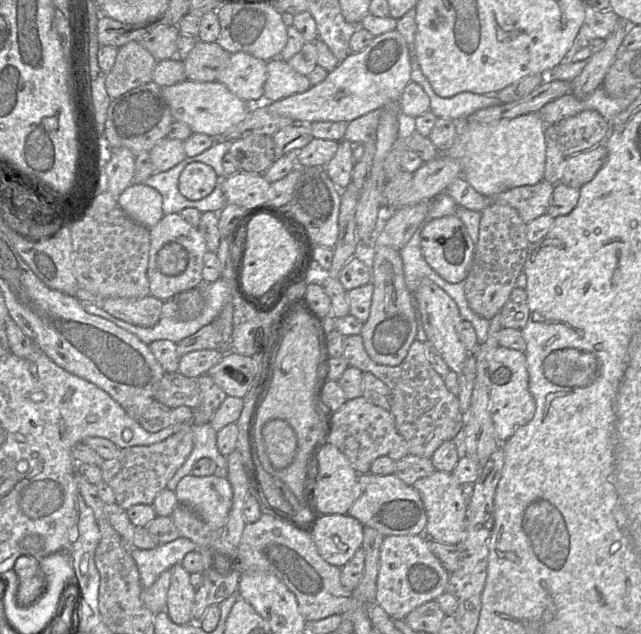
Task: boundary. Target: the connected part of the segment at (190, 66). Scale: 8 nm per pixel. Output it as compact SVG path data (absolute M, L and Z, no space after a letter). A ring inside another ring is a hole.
M197 41L183 61L186 79L195 82L215 82L228 65L231 53L217 42Z

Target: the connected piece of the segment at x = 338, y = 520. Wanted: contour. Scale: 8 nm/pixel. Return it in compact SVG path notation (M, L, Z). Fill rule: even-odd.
M323 514L308 527L320 556L338 567L344 566L362 547L363 528L349 514Z

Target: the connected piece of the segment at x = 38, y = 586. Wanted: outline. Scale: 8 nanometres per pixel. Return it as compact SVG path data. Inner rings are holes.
M28 556L16 560L14 570L17 572L17 602L31 602L44 591L41 575L35 571L35 565L38 565L38 560Z

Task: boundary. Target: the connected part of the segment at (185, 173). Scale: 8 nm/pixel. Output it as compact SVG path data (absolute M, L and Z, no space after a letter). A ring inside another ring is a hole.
M202 162L188 164L180 173L178 189L189 201L207 197L220 184L214 169Z

